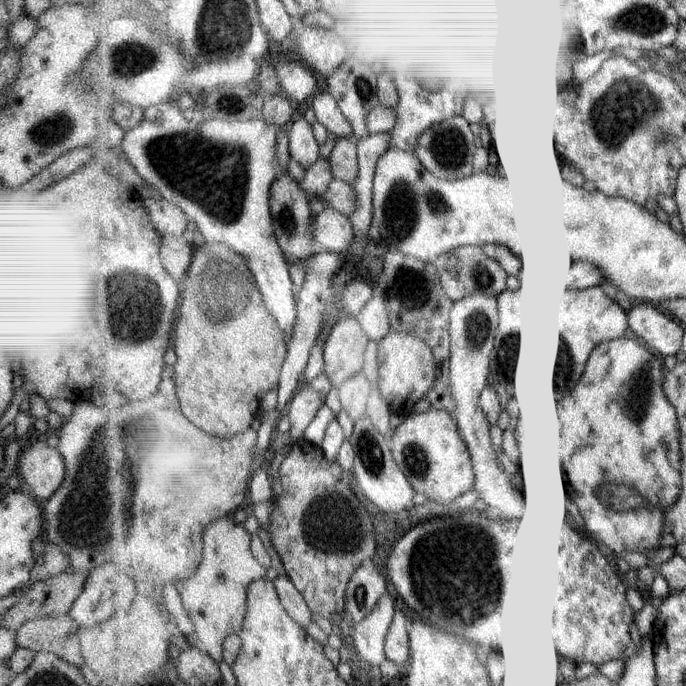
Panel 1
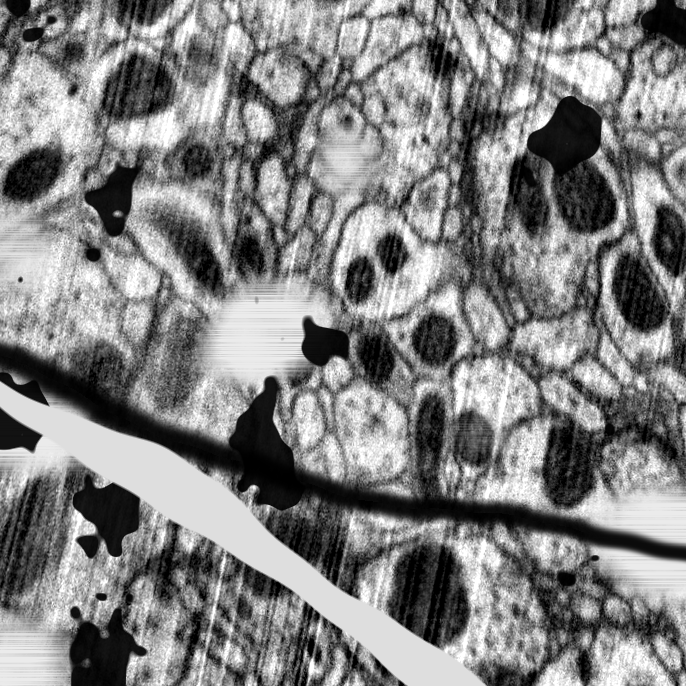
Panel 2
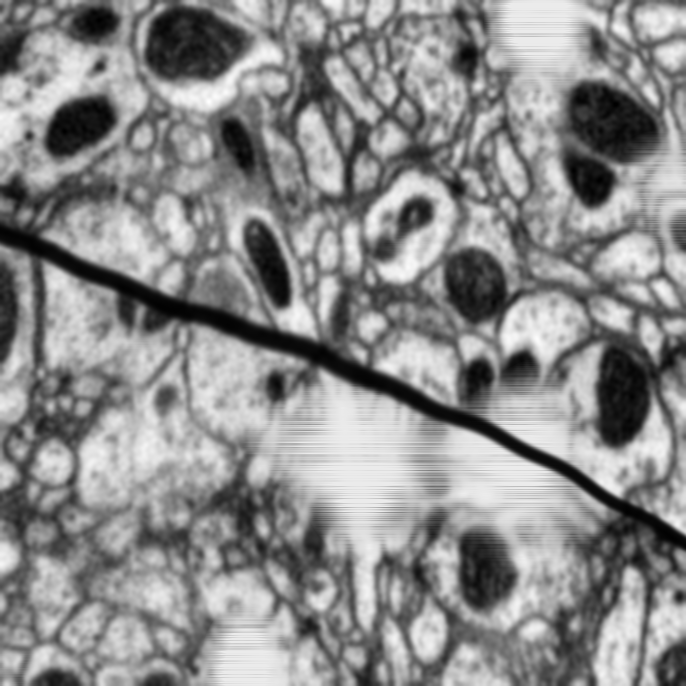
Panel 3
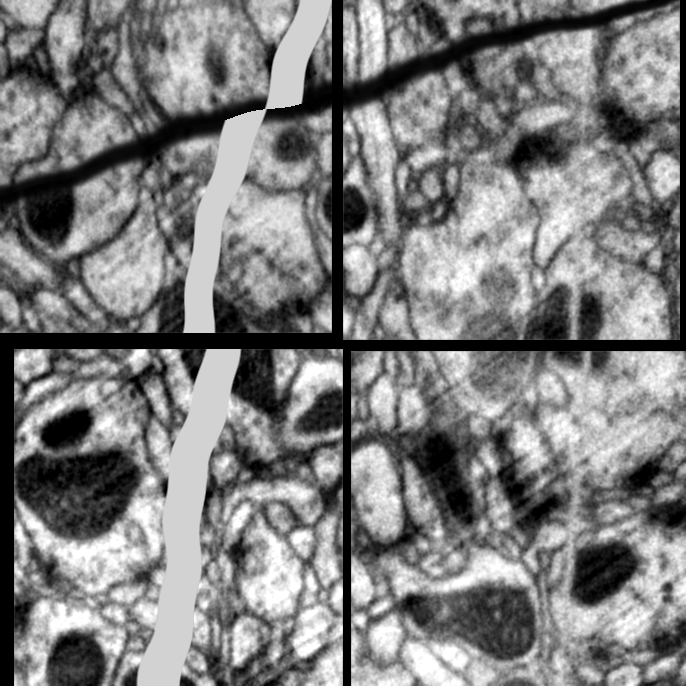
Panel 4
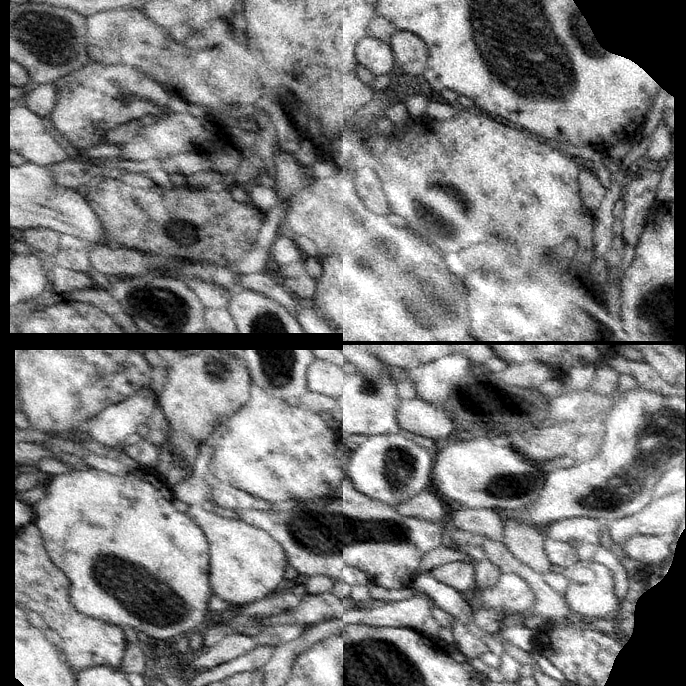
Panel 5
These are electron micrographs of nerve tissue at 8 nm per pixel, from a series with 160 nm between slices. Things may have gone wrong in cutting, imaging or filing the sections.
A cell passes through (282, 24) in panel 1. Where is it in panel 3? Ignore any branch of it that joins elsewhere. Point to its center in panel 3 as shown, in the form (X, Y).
(255, 4)

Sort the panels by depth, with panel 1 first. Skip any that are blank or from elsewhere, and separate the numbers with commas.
1, 2, 3, 4, 5

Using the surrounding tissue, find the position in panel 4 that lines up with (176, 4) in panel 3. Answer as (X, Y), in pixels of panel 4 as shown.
(513, 658)

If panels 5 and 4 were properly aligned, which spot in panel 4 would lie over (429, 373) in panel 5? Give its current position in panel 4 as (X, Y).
(437, 388)

